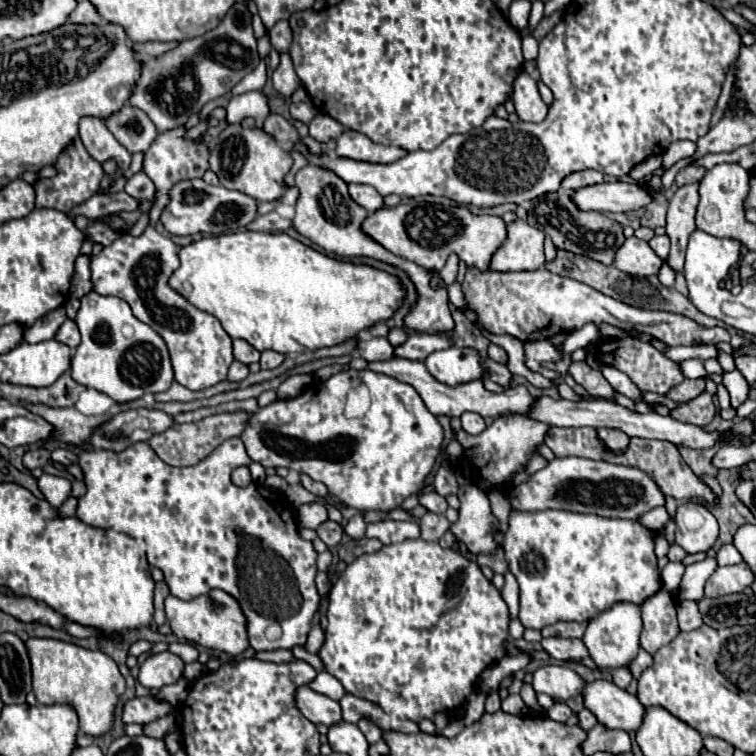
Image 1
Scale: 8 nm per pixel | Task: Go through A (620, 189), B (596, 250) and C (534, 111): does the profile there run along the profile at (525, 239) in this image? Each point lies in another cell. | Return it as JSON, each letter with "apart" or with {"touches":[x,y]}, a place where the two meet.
{"A":"apart","B":{"touches":[535,227]},"C":"apart"}

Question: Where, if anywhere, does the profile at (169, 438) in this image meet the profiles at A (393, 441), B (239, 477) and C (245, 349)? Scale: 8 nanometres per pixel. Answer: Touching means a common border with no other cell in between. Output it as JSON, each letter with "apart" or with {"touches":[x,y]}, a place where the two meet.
{"A":{"touches":[245,425]},"B":"apart","C":"apart"}

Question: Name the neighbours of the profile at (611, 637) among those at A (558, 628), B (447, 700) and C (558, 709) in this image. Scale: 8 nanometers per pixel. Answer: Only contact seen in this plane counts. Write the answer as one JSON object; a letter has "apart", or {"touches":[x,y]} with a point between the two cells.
{"A":{"touches":[585,628]},"B":"apart","C":"apart"}

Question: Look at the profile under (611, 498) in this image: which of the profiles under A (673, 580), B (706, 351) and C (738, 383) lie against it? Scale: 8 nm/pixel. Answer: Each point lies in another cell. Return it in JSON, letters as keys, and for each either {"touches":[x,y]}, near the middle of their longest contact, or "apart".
{"A":"apart","B":"apart","C":"apart"}

